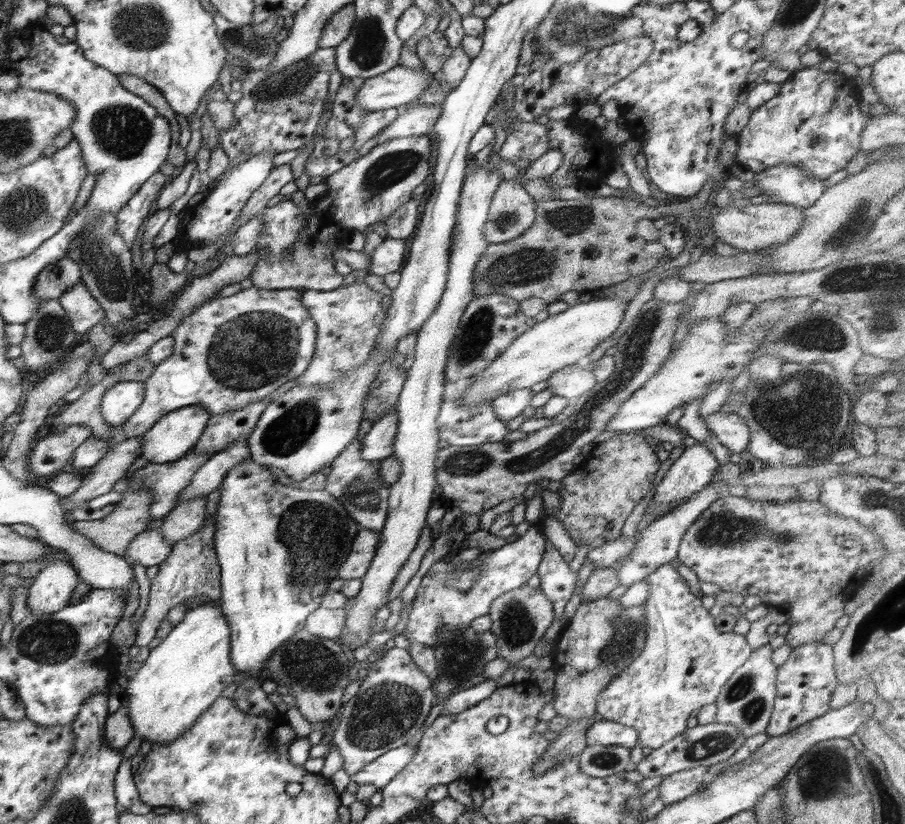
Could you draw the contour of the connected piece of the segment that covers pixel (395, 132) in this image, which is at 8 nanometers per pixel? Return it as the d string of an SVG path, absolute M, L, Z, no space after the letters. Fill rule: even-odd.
M422 103L408 107L404 112L400 112L384 130L381 130L377 144L388 142L393 138L431 134L441 114L440 105Z

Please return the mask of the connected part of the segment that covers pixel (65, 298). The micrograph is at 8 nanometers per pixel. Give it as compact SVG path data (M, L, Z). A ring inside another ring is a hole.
M82 281L77 282L57 299L80 340L86 338L93 326L102 320L106 321L104 307Z

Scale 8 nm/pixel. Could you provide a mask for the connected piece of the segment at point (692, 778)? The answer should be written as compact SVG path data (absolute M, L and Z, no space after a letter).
M701 764L688 770L681 770L680 772L664 777L660 783L660 795L665 806L668 804L676 804L682 802L684 798L692 796L698 792L700 786L705 786L712 780L707 767Z

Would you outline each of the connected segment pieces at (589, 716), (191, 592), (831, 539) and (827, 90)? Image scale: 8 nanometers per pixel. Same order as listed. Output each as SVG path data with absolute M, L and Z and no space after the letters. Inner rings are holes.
M606 595L597 599L584 599L580 603L580 608L576 610L575 616L566 623L565 627L556 638L555 647L550 653L553 660L553 668L556 678L552 694L552 705L556 709L555 713L570 720L570 727L560 731L559 737L550 741L548 751L542 755L542 759L533 766L535 773L543 773L550 767L555 767L558 762L566 758L578 757L586 749L586 732L593 724L596 712L596 703L602 690L608 687L612 678L620 675L620 672L628 669L630 663L640 656L645 645L645 606L621 607L616 599Z
M205 519L205 523L188 537L175 542L170 554L159 564L158 574L151 580L148 606L137 628L136 646L149 646L158 627L173 606L183 604L188 598L208 596L218 602L221 595L221 568L214 548L216 519Z
M725 494L687 528L677 559L691 568L700 580L713 582L722 591L759 596L770 606L786 610L790 628L785 635L785 644L794 648L823 640L836 626L838 618L845 614L846 600L852 596L850 582L860 572L862 586L866 570L871 572L874 564L880 563L887 552L885 541L873 530L853 518L833 513L820 500L791 500L778 504Z
M817 66L805 67L793 72L780 87L778 94L751 111L746 126L736 134L739 142L736 163L744 165L754 173L778 165L794 165L800 167L809 177L826 179L834 172L845 168L846 164L862 150L861 134L872 116L861 101L846 94L844 84L848 80L837 71L819 71Z

